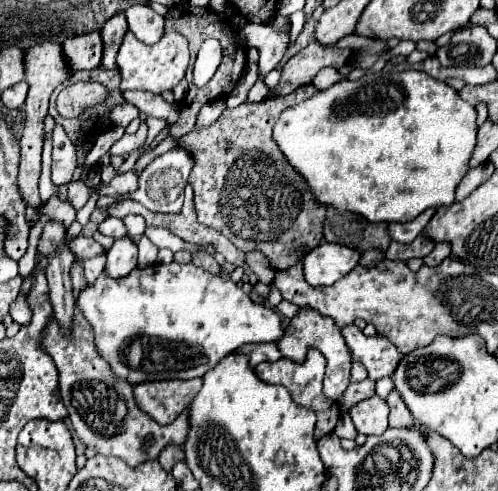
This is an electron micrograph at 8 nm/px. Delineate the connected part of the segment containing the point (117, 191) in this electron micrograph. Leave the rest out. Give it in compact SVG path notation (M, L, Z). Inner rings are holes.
M134 171L116 175L108 185L100 187L100 195L108 195L108 197L118 197L118 195L126 195L138 189L138 175Z

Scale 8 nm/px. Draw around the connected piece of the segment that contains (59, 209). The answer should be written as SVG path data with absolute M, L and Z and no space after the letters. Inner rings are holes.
M50 197L50 201L38 209L39 218L47 215L50 219L58 219L67 229L76 221L76 209L72 207L68 200L61 200L58 197Z

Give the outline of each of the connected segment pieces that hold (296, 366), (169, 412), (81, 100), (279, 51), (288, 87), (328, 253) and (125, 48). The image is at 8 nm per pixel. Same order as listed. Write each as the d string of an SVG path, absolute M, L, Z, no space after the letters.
M314 347L308 349L308 355L306 355L306 361L304 363L292 363L290 359L278 359L276 363L260 363L254 367L254 373L266 381L266 383L278 383L278 385L284 385L288 389L288 393L292 395L294 403L306 407L306 409L312 409L318 417L316 421L316 429L314 429L314 439L320 439L328 433L334 431L338 419L340 419L340 405L332 399L328 399L324 393L322 393L322 379L324 379L324 367L326 367L326 359L324 355L320 355L320 351L316 351Z
M202 377L192 381L146 381L134 387L136 403L160 425L172 423L200 391Z
M70 83L56 97L56 109L62 117L80 117L84 109L98 107L110 97L100 83Z
M246 23L240 29L240 39L242 43L256 47L260 51L260 61L258 61L258 77L264 79L282 59L286 47L288 47L288 33L278 33L272 29L272 25L256 25L256 23Z
M310 43L306 49L296 53L292 59L288 59L282 67L282 79L276 91L270 91L270 95L288 95L300 85L312 83L314 75L322 67L342 67L344 61L348 61L352 51L340 51L340 49L322 49L320 43Z
M322 243L304 257L304 277L312 287L332 285L348 275L360 263L360 257L360 251L352 247Z
M128 31L122 41L122 47L118 51L118 69L122 75L120 91L140 89L140 91L150 91L150 93L162 93L166 89L174 89L180 83L180 79L186 75L188 59L190 59L188 39L180 33L166 33L156 45L148 47L144 43L140 43Z

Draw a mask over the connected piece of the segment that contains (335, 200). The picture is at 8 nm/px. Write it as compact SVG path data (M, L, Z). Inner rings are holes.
M424 71L370 73L370 75L360 77L358 81L338 81L330 89L320 91L316 97L310 97L310 99L298 103L296 107L286 109L284 115L280 115L280 119L278 119L276 127L274 127L274 141L280 145L282 153L290 161L290 165L304 175L304 179L310 183L316 199L322 205L334 205L334 207L358 213L358 215L366 217L372 223L380 223L380 221L406 223L406 221L412 221L414 217L418 217L422 211L426 211L430 207L452 205L456 187L462 181L462 177L466 175L466 171L468 171L468 157L472 157L472 149L476 147L476 135L478 135L476 109L470 103L462 101L458 91L454 91L448 83L432 79Z

